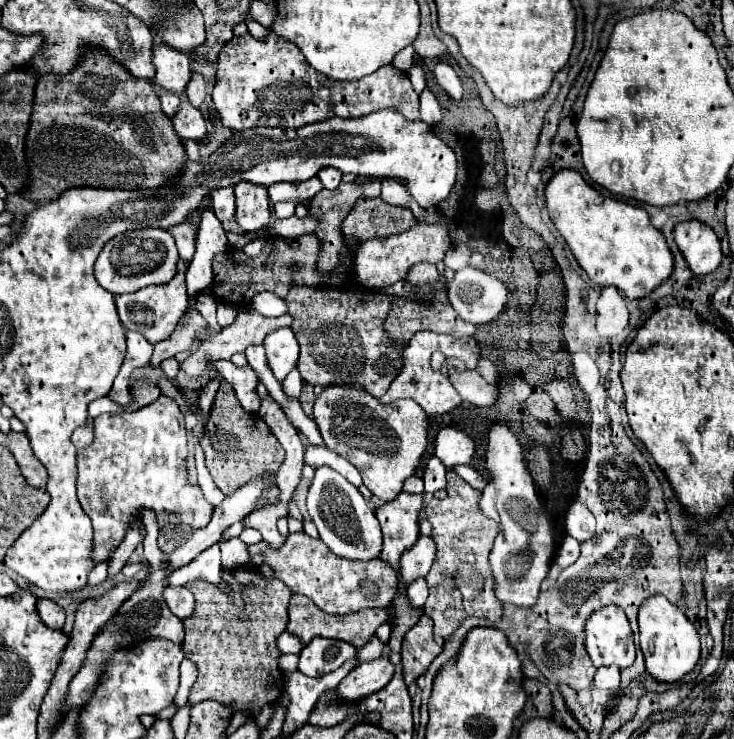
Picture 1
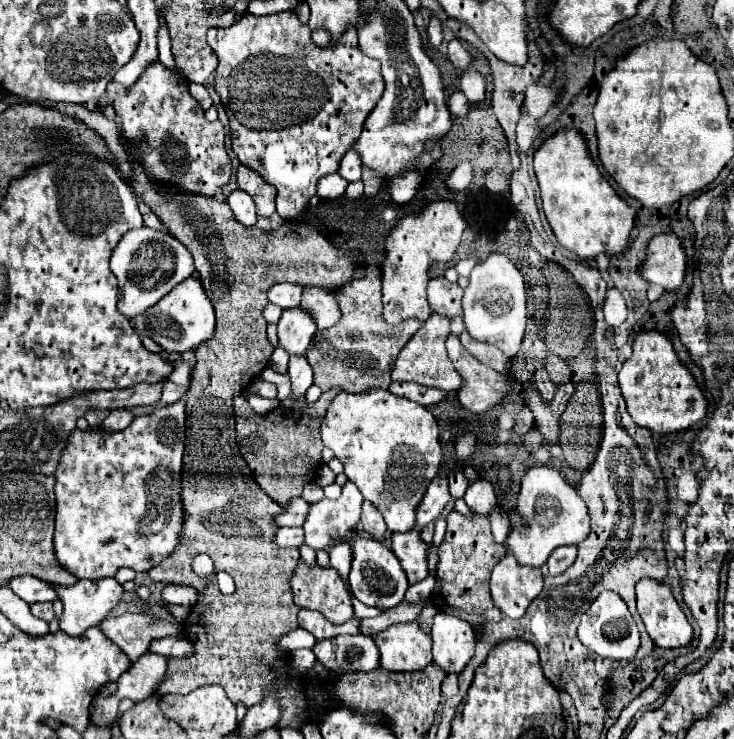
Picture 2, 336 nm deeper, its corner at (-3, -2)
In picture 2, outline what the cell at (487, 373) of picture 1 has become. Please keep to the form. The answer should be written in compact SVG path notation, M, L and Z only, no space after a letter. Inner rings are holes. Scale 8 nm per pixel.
M367 267L365 279L353 279L351 283L343 285L337 291L337 299L343 311L341 321L327 331L317 331L305 353L315 373L315 385L321 387L321 391L329 391L331 387L341 387L347 393L387 389L391 383L393 363L399 351L411 339L411 327L421 327L423 323L417 323L417 319L409 319L409 323L399 323L397 327L389 327L383 321L381 279L377 267Z

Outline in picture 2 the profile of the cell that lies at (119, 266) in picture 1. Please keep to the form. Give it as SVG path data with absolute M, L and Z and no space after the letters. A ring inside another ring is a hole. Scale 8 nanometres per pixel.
M149 227L127 231L111 257L111 271L119 279L119 303L117 309L133 319L161 301L177 283L195 273L191 251L177 241L169 231L155 231Z

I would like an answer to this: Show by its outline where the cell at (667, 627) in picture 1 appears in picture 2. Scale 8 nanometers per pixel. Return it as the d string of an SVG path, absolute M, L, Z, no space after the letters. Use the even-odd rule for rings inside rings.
M641 579L637 583L635 591L637 591L637 611L645 623L649 637L653 639L653 643L663 649L677 649L677 647L689 645L689 641L693 639L693 627L689 625L685 613L681 611L679 603L675 601L671 589L661 581Z

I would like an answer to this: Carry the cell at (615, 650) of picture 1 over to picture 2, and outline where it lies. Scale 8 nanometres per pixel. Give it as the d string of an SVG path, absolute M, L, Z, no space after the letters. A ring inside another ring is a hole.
M603 591L599 597L591 603L591 607L583 613L581 625L579 625L579 639L585 647L595 651L601 657L609 659L633 659L633 655L639 649L639 631L637 625L625 605L625 601L613 593L613 591Z

